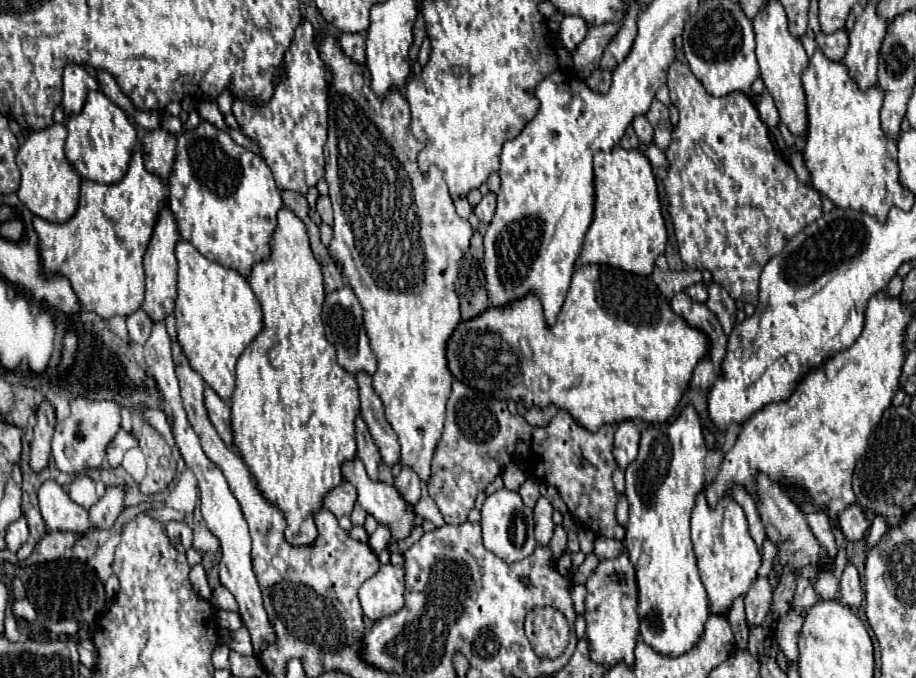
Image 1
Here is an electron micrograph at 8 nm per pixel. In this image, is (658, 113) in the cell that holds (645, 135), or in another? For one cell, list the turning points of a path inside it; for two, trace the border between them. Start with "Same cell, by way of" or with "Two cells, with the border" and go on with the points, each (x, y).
Two cells, with the border (645, 115), (647, 117), (647, 120), (649, 120), (649, 122), (651, 123), (651, 126), (653, 126), (654, 128), (653, 141)

